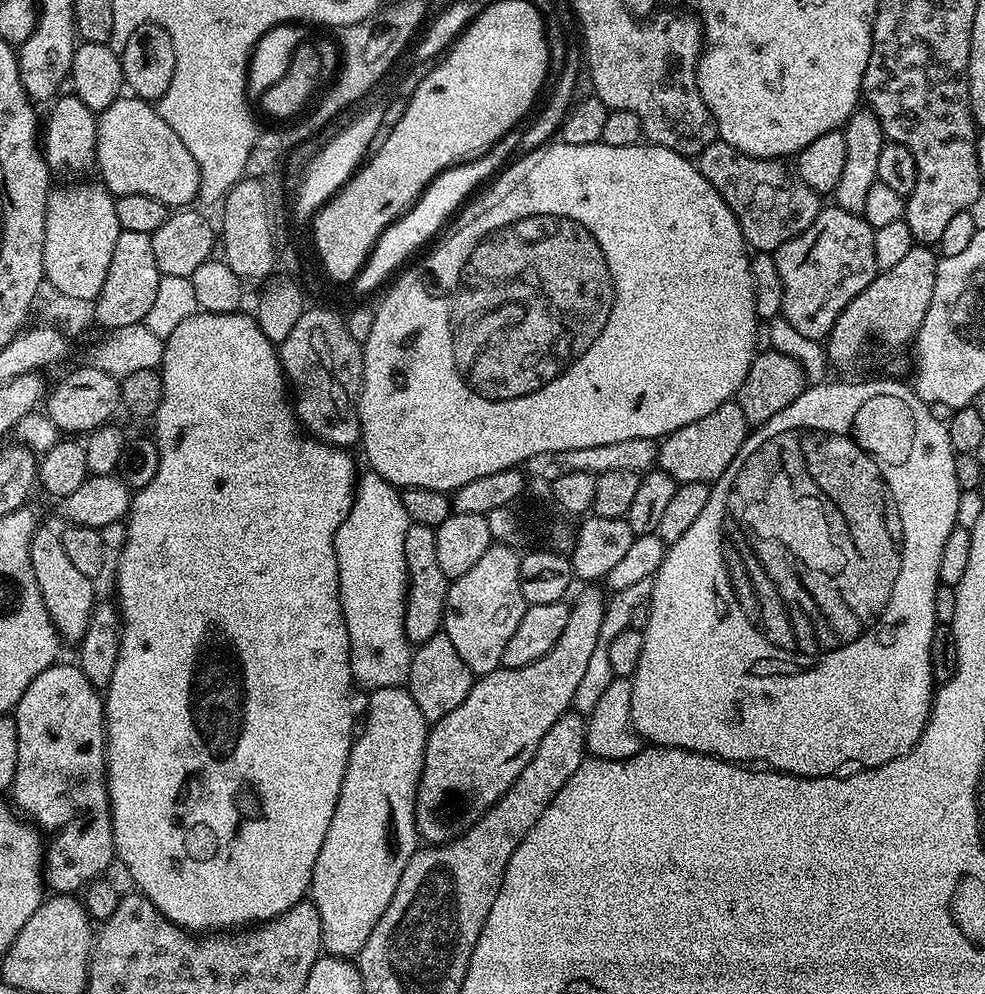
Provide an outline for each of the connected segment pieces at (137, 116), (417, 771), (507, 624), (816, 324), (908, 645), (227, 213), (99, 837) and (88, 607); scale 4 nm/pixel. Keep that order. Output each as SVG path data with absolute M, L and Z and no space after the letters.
M131 94L121 95L105 112L99 113L96 121L95 167L98 172L100 168L99 179L113 197L146 194L150 198L161 200L169 209L180 210L191 205L188 203L195 201L200 195L200 175L198 162L194 162L194 154L190 154L190 150L182 146L182 138L178 138L178 134L174 134L174 130L166 126L159 111L149 101Z
M407 687L374 688L367 693L368 713L364 716L364 729L359 729L353 739L350 758L346 762L346 774L342 778L342 790L338 794L338 806L322 850L318 850L318 862L314 862L310 899L318 910L322 922L322 948L327 955L345 958L359 957L366 938L378 926L378 918L386 914L394 890L398 890L398 878L406 870L406 862L416 852L416 791L424 765L424 751L428 741L430 721L418 710L418 702L408 693Z
M493 542L471 570L448 585L442 630L476 678L501 667L502 650L522 622L526 605L520 589L521 553L512 547L508 542Z
M835 206L821 207L818 218L802 230L790 242L776 249L774 255L778 266L778 275L782 277L782 306L784 311L782 318L794 326L805 338L814 338L823 341L831 332L834 322L874 282L876 273L876 259L874 258L874 234L876 229L871 228L864 220L863 215L847 212Z
M864 380L861 384L828 384L816 382L805 387L804 392L786 410L774 414L770 422L759 425L749 431L746 442L738 454L734 454L734 462L726 466L726 470L711 485L712 493L706 502L702 514L690 525L690 530L678 538L678 542L667 545L664 560L654 575L653 592L647 601L650 610L650 622L644 627L644 641L642 642L642 658L638 658L636 672L630 677L632 682L632 697L630 698L630 718L634 730L649 745L662 748L681 748L687 752L701 752L706 756L714 756L722 762L762 762L765 767L780 772L789 772L797 778L811 778L814 776L834 776L841 771L843 764L852 763L861 769L877 768L894 758L902 758L913 746L920 741L922 730L932 712L934 699L934 681L932 678L932 663L930 662L930 646L936 629L936 615L934 614L934 594L941 587L938 574L938 561L942 559L942 546L946 546L946 538L956 529L956 515L961 494L958 478L954 478L954 462L958 455L950 446L948 425L943 419L935 416L933 409L918 398L915 387L899 384L896 380Z
M245 178L239 180L222 201L224 221L218 224L219 231L222 233L222 252L224 248L222 259L230 266L230 270L234 270L234 274L238 274L244 282L263 281L272 276L277 267L277 248L271 238L270 222L266 214L266 200L262 180Z
M57 662L26 686L26 694L16 703L14 719L18 726L18 770L11 799L46 837L47 887L56 894L79 893L107 873L104 871L114 864L116 854L108 801L104 696L75 663Z
M37 527L30 542L30 562L34 566L34 578L38 582L38 590L42 590L42 602L46 602L46 610L54 622L61 641L79 642L87 632L92 609L98 597L92 589L93 581L90 577L81 574L70 563L70 557L62 547L60 532L57 529L44 527Z

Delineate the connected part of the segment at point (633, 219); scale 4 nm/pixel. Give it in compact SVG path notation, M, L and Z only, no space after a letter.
M549 142L542 148L523 153L519 158L521 160L513 159L487 185L488 192L481 191L475 199L465 203L459 209L458 215L455 217L455 220L457 219L456 225L454 225L455 220L451 225L451 228L453 227L452 233L445 240L437 239L435 241L435 244L437 243L436 249L429 256L421 255L419 257L421 260L413 268L405 267L395 277L395 280L397 279L396 285L385 294L384 301L375 305L374 327L370 329L370 338L366 338L366 342L362 345L364 378L360 382L360 395L357 396L354 405L360 419L359 443L364 444L364 456L368 459L367 467L371 471L377 472L382 478L386 478L386 482L395 484L401 490L422 486L430 490L452 494L457 488L466 486L466 482L474 482L474 478L486 478L486 474L498 474L498 470L523 465L530 458L534 458L534 454L578 450L586 446L606 446L606 442L626 442L626 438L656 440L669 436L674 430L682 430L682 426L690 426L690 422L698 422L698 418L706 418L706 414L718 410L718 406L729 403L739 393L742 382L752 365L752 357L757 355L756 326L758 317L754 306L754 282L750 274L750 249L744 242L744 235L730 210L730 206L726 206L722 194L718 194L718 190L714 190L714 186L710 186L710 182L706 182L706 178L702 178L699 167L689 157L647 142L641 142L634 146L606 146L602 143L590 146L570 146L563 142Z

